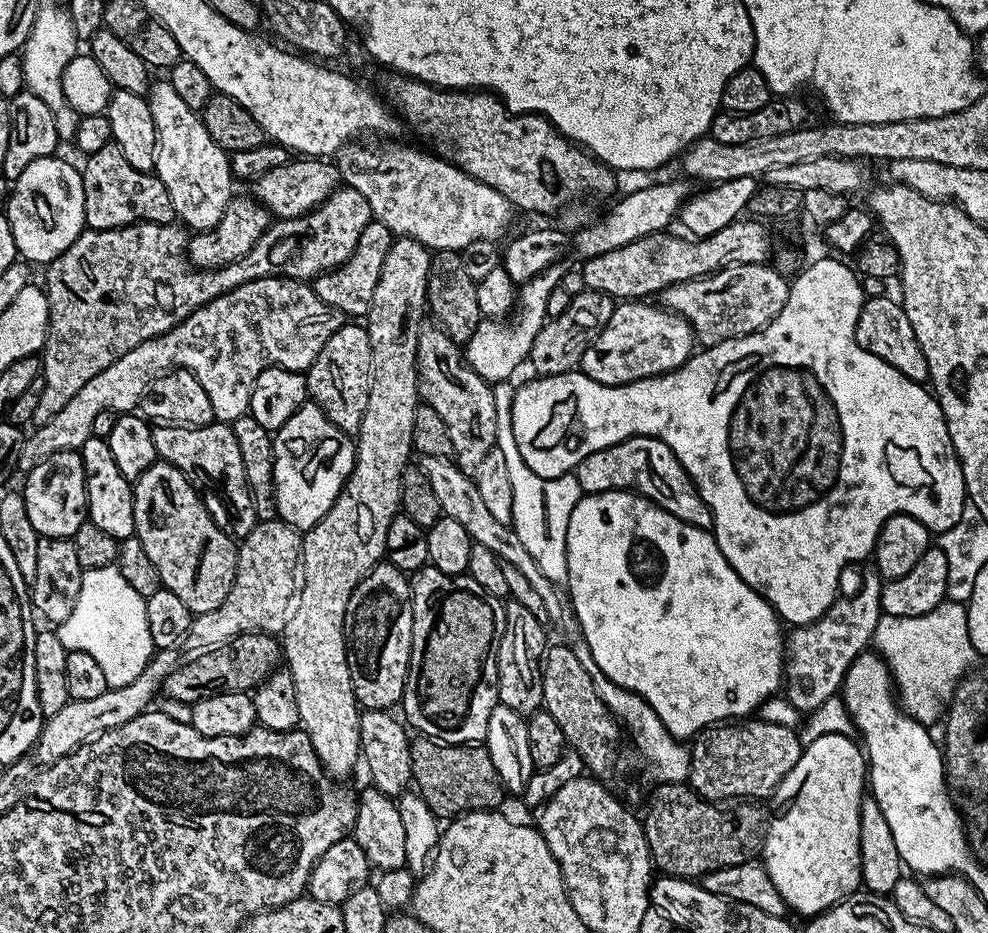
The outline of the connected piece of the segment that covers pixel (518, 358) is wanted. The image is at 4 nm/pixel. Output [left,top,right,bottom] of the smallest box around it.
[462,263,566,381]

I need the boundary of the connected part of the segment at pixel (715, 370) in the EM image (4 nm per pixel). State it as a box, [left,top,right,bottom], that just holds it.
[512,259,966,625]

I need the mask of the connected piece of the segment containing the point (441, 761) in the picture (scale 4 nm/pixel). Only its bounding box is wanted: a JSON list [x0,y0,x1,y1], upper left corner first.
[411,738,506,814]

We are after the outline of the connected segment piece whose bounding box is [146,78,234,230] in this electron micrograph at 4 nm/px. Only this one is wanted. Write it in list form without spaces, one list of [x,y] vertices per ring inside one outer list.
[[[167,79],[151,85],[146,96],[150,106],[150,114],[154,114],[154,126],[156,127],[156,167],[154,175],[160,179],[162,186],[166,186],[166,194],[170,194],[170,202],[174,206],[177,217],[192,230],[207,230],[213,228],[222,218],[228,203],[234,199],[232,184],[234,177],[229,164],[229,153],[223,152],[210,138],[203,119],[178,94],[174,94],[174,86]]]

